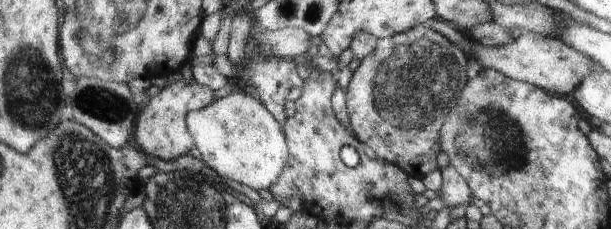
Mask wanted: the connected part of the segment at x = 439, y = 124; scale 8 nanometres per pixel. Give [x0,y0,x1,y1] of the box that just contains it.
[346,24,472,178]

